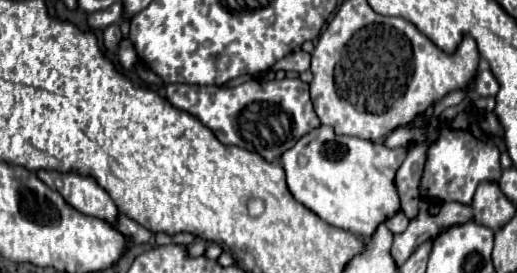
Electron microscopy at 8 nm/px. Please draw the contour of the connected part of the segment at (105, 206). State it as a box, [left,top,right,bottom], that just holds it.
[37,170,117,226]

